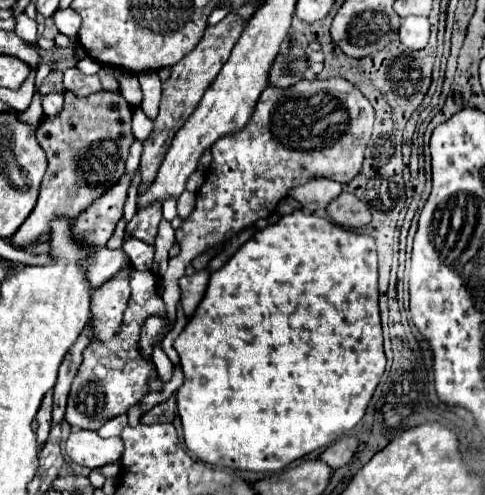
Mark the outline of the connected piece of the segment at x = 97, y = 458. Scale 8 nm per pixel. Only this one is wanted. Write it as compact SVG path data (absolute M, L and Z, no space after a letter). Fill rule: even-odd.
M74 430L66 440L66 454L80 466L90 470L116 464L122 458L122 438L100 438L92 430Z

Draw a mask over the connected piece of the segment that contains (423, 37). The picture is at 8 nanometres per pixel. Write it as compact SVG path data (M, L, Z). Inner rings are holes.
M408 16L400 26L400 42L410 50L422 50L430 38L430 22L424 16Z

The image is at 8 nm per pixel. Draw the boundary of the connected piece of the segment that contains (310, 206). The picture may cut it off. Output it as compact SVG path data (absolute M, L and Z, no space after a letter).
M314 178L312 182L292 188L290 196L298 200L302 208L306 208L308 212L316 212L318 208L326 208L330 200L334 200L340 192L342 192L342 184L326 178Z

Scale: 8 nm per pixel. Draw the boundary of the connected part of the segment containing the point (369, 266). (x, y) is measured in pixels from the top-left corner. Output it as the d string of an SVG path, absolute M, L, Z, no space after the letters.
M294 210L292 214L282 216L276 224L256 232L244 246L238 248L238 252L230 258L230 262L226 262L220 270L212 272L202 302L188 320L186 328L174 340L174 350L178 352L184 370L184 384L176 392L178 414L184 428L184 442L198 460L208 462L212 466L236 470L276 472L284 470L298 458L318 448L324 448L326 444L330 446L344 432L352 430L362 420L366 406L386 366L386 356L382 348L380 312L378 312L378 264L374 238L368 234L354 234L352 230L336 226L326 218L318 218L302 210Z

